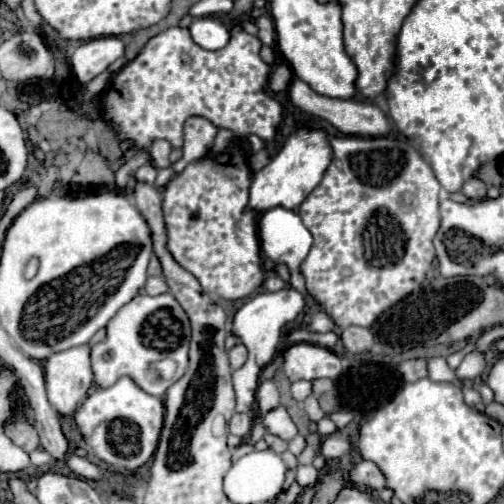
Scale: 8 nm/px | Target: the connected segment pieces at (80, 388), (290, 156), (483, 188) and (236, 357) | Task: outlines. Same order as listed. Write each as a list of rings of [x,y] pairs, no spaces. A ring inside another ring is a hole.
[[[79,345],[51,355],[45,363],[47,395],[55,411],[61,415],[73,413],[91,387],[93,371],[89,353],[89,345]]]
[[[301,127],[295,135],[291,135],[285,141],[281,151],[261,171],[253,173],[247,211],[263,213],[273,207],[297,209],[303,203],[303,199],[319,185],[329,161],[331,161],[331,147],[327,141],[327,133],[317,127]]]
[[[473,177],[473,179],[469,179],[465,185],[463,185],[463,195],[467,197],[467,199],[475,199],[475,201],[479,201],[479,199],[485,199],[485,195],[487,195],[487,185],[483,183],[483,181],[479,181],[477,177]]]
[[[237,343],[237,345],[229,351],[229,361],[231,361],[231,367],[233,367],[233,369],[239,369],[239,367],[247,361],[247,349],[245,349],[245,345]]]

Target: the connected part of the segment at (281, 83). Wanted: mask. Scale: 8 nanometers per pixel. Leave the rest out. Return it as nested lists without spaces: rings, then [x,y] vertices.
[[[281,63],[273,75],[271,75],[271,81],[269,81],[269,89],[271,91],[283,91],[289,87],[289,83],[293,81],[293,71],[287,63]]]

